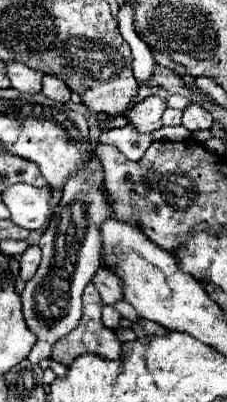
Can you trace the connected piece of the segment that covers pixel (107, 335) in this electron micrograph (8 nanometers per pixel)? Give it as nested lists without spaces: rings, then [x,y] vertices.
[[[89,283],[83,291],[83,319],[71,335],[59,339],[55,343],[53,359],[61,361],[63,365],[71,365],[75,357],[83,353],[97,353],[107,359],[117,359],[121,351],[121,341],[115,337],[111,329],[107,329],[101,321],[101,307],[103,301],[97,289]]]

